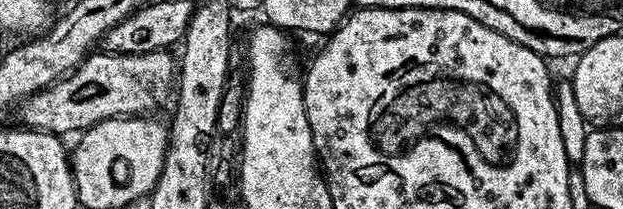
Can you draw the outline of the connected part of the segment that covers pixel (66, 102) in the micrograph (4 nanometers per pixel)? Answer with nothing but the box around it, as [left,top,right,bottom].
[16,51,176,138]

